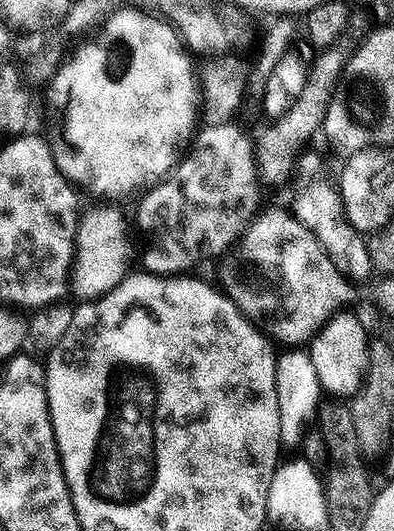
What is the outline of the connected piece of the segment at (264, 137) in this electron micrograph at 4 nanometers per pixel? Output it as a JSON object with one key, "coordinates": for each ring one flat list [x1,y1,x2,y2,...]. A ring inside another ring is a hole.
{"coordinates":[[326,48,321,51,322,54,313,63,309,63,306,72,306,83,300,92,300,96,296,96,296,100,288,108,288,112,284,112,279,118,273,119,262,131,259,132,258,138,256,134,256,157,264,167,264,178,267,183,282,182,291,177,296,168,296,159,298,151,303,149,302,142,306,141,310,135,318,134,322,128,322,121,326,115,328,104,332,101,330,94,337,84,338,78,344,74,344,54,341,49]]}

